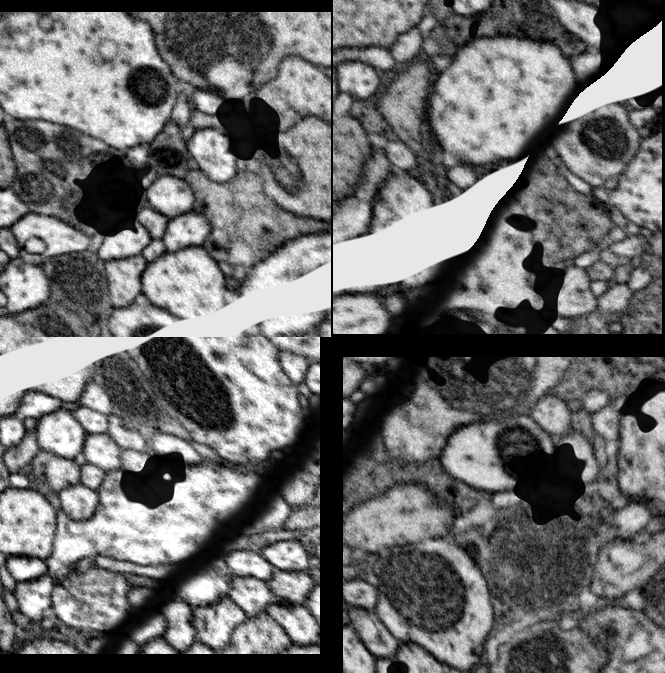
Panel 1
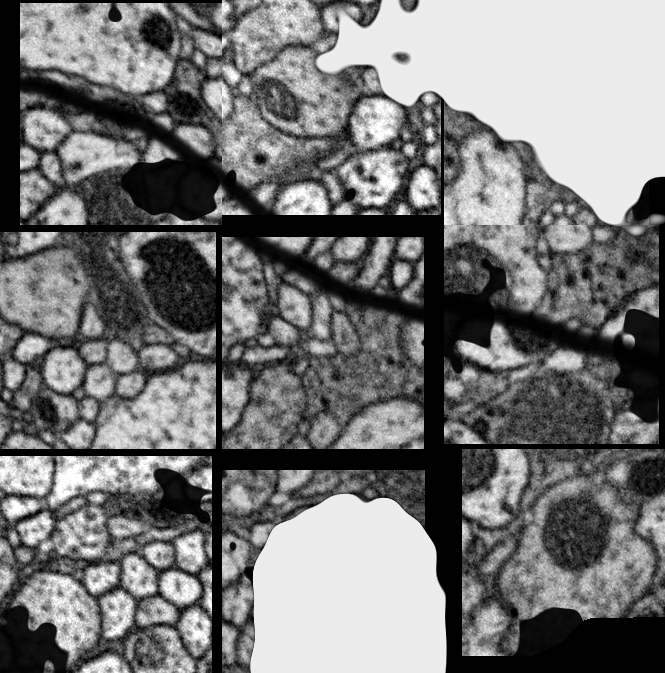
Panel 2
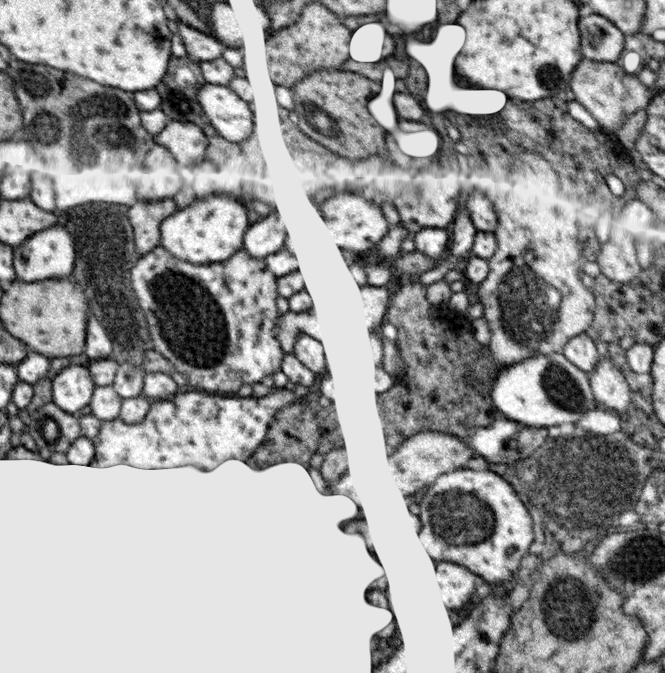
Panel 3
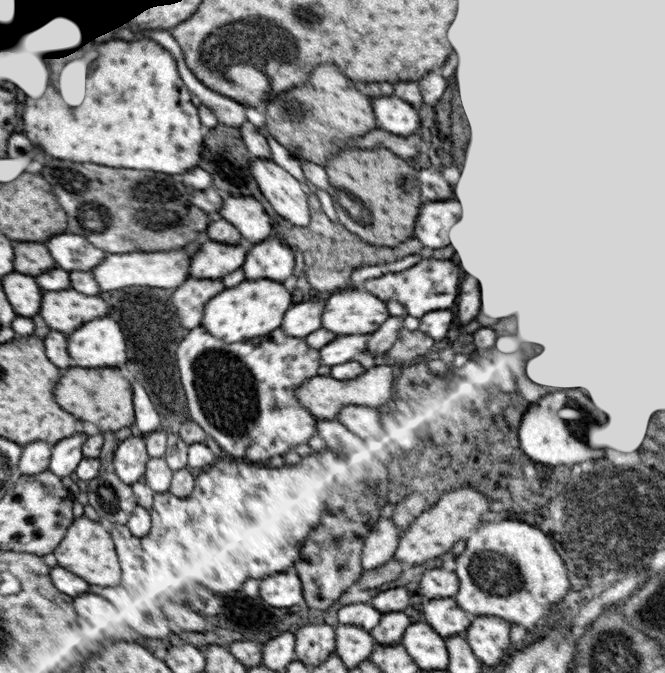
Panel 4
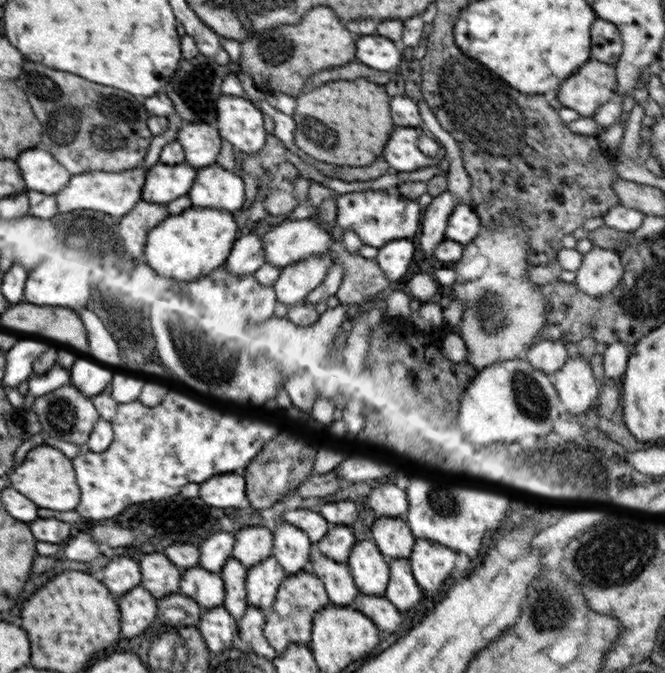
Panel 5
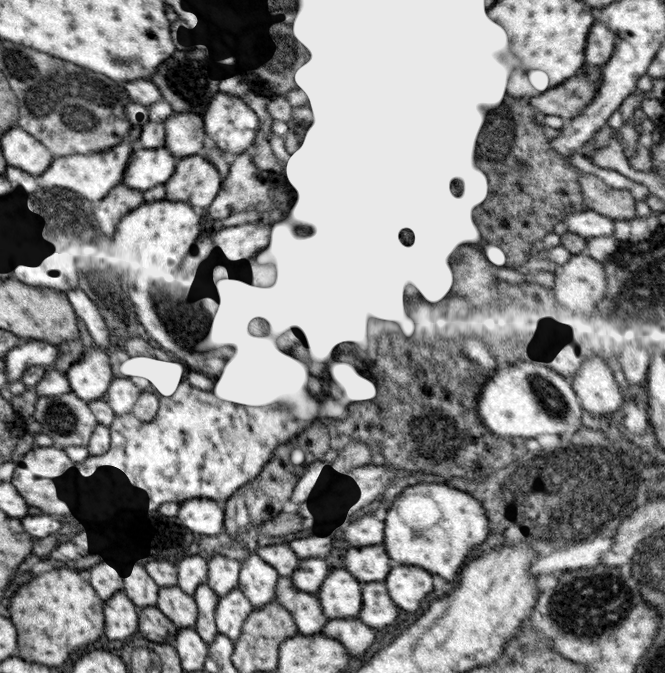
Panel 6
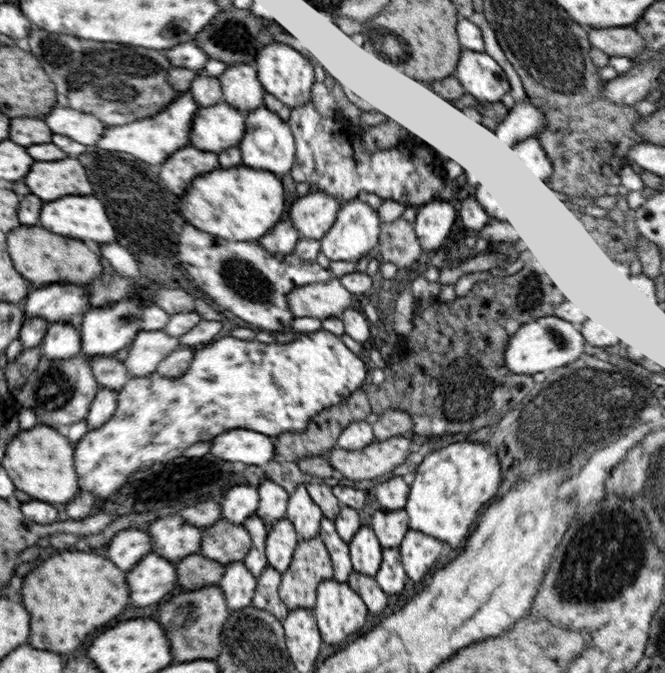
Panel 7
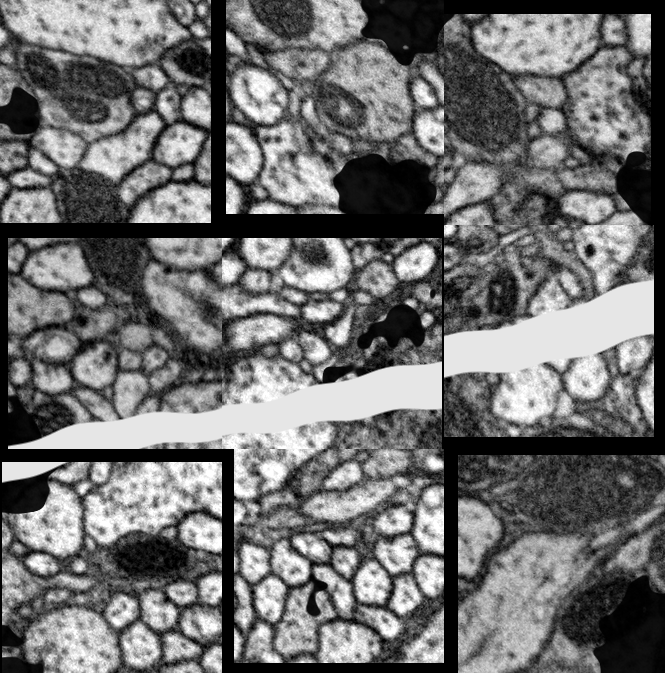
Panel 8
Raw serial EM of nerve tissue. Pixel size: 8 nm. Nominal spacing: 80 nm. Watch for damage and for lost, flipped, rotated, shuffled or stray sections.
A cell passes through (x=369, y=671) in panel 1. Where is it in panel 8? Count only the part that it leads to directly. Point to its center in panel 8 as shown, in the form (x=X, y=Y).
(x=372, y=585)

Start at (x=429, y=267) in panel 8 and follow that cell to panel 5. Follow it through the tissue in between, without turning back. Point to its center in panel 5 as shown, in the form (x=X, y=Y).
(x=395, y=257)

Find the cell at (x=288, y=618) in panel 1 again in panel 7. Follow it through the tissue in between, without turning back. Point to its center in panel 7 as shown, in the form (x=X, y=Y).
(x=340, y=553)

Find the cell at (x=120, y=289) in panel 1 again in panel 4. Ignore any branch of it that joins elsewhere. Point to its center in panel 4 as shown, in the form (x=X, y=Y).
(x=193, y=294)

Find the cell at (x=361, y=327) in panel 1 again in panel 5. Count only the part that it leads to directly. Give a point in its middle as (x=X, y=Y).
(x=293, y=240)

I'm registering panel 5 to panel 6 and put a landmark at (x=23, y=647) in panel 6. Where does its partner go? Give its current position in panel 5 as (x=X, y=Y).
(x=38, y=654)

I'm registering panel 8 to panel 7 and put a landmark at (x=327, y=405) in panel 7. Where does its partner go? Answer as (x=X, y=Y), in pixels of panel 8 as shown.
(x=303, y=453)

